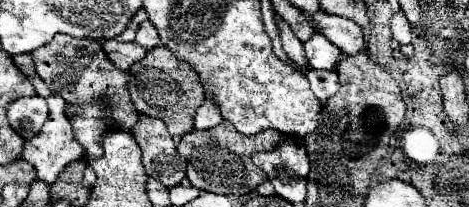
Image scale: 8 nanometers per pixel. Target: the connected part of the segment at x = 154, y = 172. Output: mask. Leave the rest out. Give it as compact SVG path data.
M139 115L131 135L143 151L143 165L147 175L159 179L165 187L175 187L185 177L187 159L177 153L173 137L161 119Z

